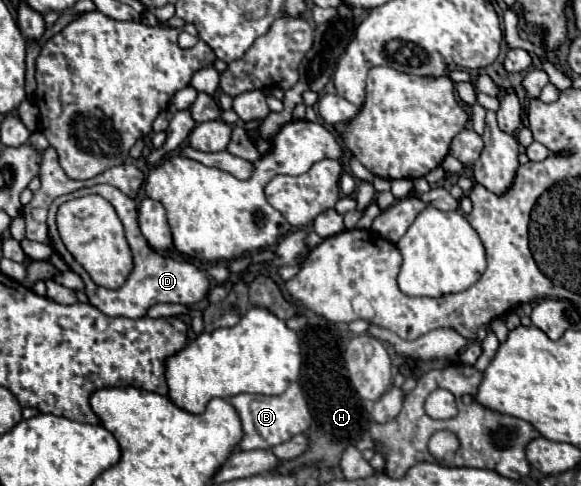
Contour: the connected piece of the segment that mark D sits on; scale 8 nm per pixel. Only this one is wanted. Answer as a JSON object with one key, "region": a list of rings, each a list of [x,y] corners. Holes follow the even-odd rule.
{"region":[[[94,185],[94,187],[88,187],[88,189],[82,189],[82,191],[76,191],[74,195],[62,195],[58,197],[50,211],[48,211],[48,231],[50,231],[50,239],[52,239],[52,245],[54,249],[62,255],[62,259],[70,265],[72,271],[76,271],[84,283],[86,283],[86,295],[90,299],[90,303],[94,307],[98,307],[102,313],[110,315],[110,317],[130,317],[130,319],[138,319],[138,317],[144,317],[146,315],[146,309],[154,303],[180,303],[180,305],[194,305],[198,301],[202,301],[210,289],[210,281],[206,277],[204,271],[200,271],[198,267],[190,265],[190,263],[184,263],[184,261],[174,261],[170,257],[164,257],[160,253],[156,253],[148,243],[146,239],[142,237],[140,229],[138,229],[138,223],[136,223],[136,203],[134,199],[130,199],[128,195],[124,195],[120,189],[112,187],[112,185]],[[84,195],[102,195],[106,201],[112,203],[112,207],[116,209],[122,225],[124,225],[124,235],[126,235],[126,241],[132,249],[132,257],[134,257],[134,267],[130,271],[130,275],[126,277],[126,281],[118,287],[118,289],[106,289],[106,287],[100,287],[96,285],[90,275],[86,273],[86,269],[68,253],[68,249],[64,247],[60,235],[58,235],[58,229],[56,229],[56,211],[58,207],[72,199],[72,197],[84,197]]]}

